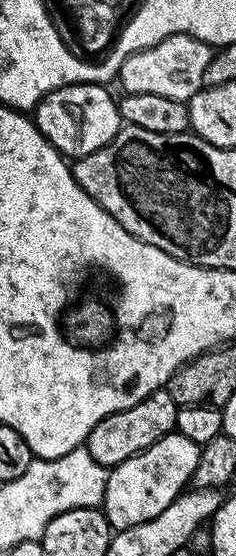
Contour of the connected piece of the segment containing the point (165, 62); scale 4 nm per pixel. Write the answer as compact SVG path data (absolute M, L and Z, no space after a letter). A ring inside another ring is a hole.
M189 34L166 36L166 40L125 58L118 83L124 94L157 94L170 96L170 100L187 102L204 86L202 75L206 73L206 64L210 64L213 53L213 47L208 43Z

